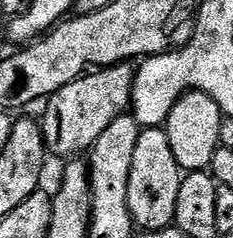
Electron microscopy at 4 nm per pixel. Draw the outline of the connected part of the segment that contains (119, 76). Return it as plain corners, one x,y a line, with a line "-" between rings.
130,63
108,65
60,87
60,91
56,91
45,102
46,110
40,116
47,150
51,154
59,153
62,159
70,159
93,149
96,139
104,135
108,123
123,116
131,108
130,96
134,90
135,72
135,66

